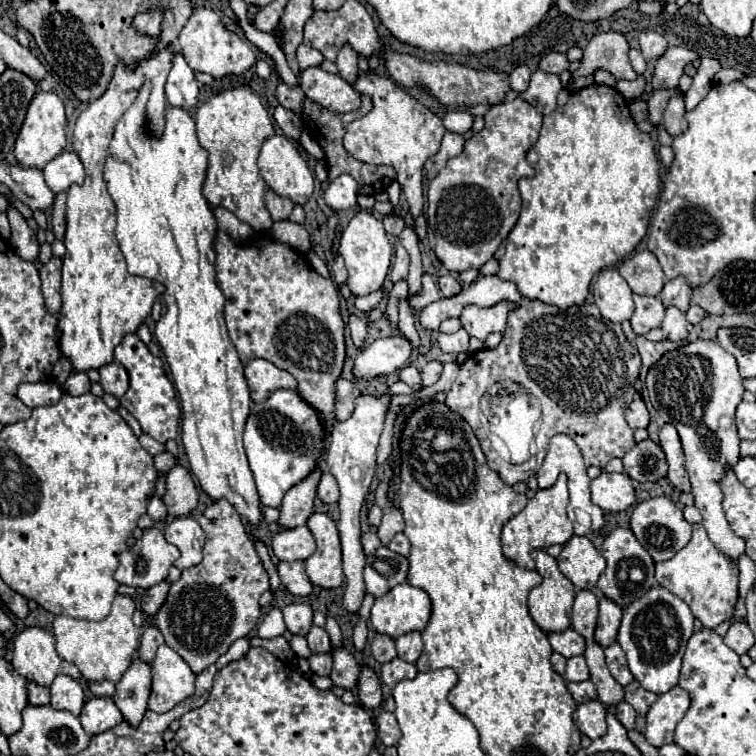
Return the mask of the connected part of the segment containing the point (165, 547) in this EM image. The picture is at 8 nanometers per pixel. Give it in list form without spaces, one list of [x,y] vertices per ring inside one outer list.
[[[149,528],[143,532],[141,540],[121,554],[115,580],[119,584],[147,590],[167,578],[167,572],[177,558],[177,546],[169,544],[161,530]]]

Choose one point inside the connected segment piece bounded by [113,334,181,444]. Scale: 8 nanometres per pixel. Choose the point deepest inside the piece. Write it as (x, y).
(151, 398)

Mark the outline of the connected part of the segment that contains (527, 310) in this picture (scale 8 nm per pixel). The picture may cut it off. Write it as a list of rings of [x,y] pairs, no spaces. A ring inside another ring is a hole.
[[[537,300],[525,302],[527,304],[515,306],[509,312],[507,330],[497,348],[483,348],[481,352],[469,354],[469,358],[461,364],[459,376],[447,392],[445,404],[473,428],[489,468],[495,470],[509,486],[527,482],[537,474],[547,454],[549,440],[559,432],[575,440],[587,466],[603,470],[609,460],[623,458],[625,452],[637,444],[623,412],[633,402],[641,356],[625,338],[621,324],[605,320],[593,304],[561,310]],[[545,390],[563,390],[563,408],[559,408],[559,404],[553,402],[553,396],[547,396]]]

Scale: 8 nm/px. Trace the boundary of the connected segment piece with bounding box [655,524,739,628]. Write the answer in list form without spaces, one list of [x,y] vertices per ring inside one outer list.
[[[693,524],[693,538],[683,550],[679,550],[671,560],[655,564],[655,578],[663,588],[683,598],[693,616],[699,618],[705,628],[715,628],[725,622],[729,618],[727,612],[731,612],[733,604],[737,602],[739,570],[737,566],[731,566],[729,558],[725,558],[725,554],[721,554],[713,542],[709,542],[703,524]]]

